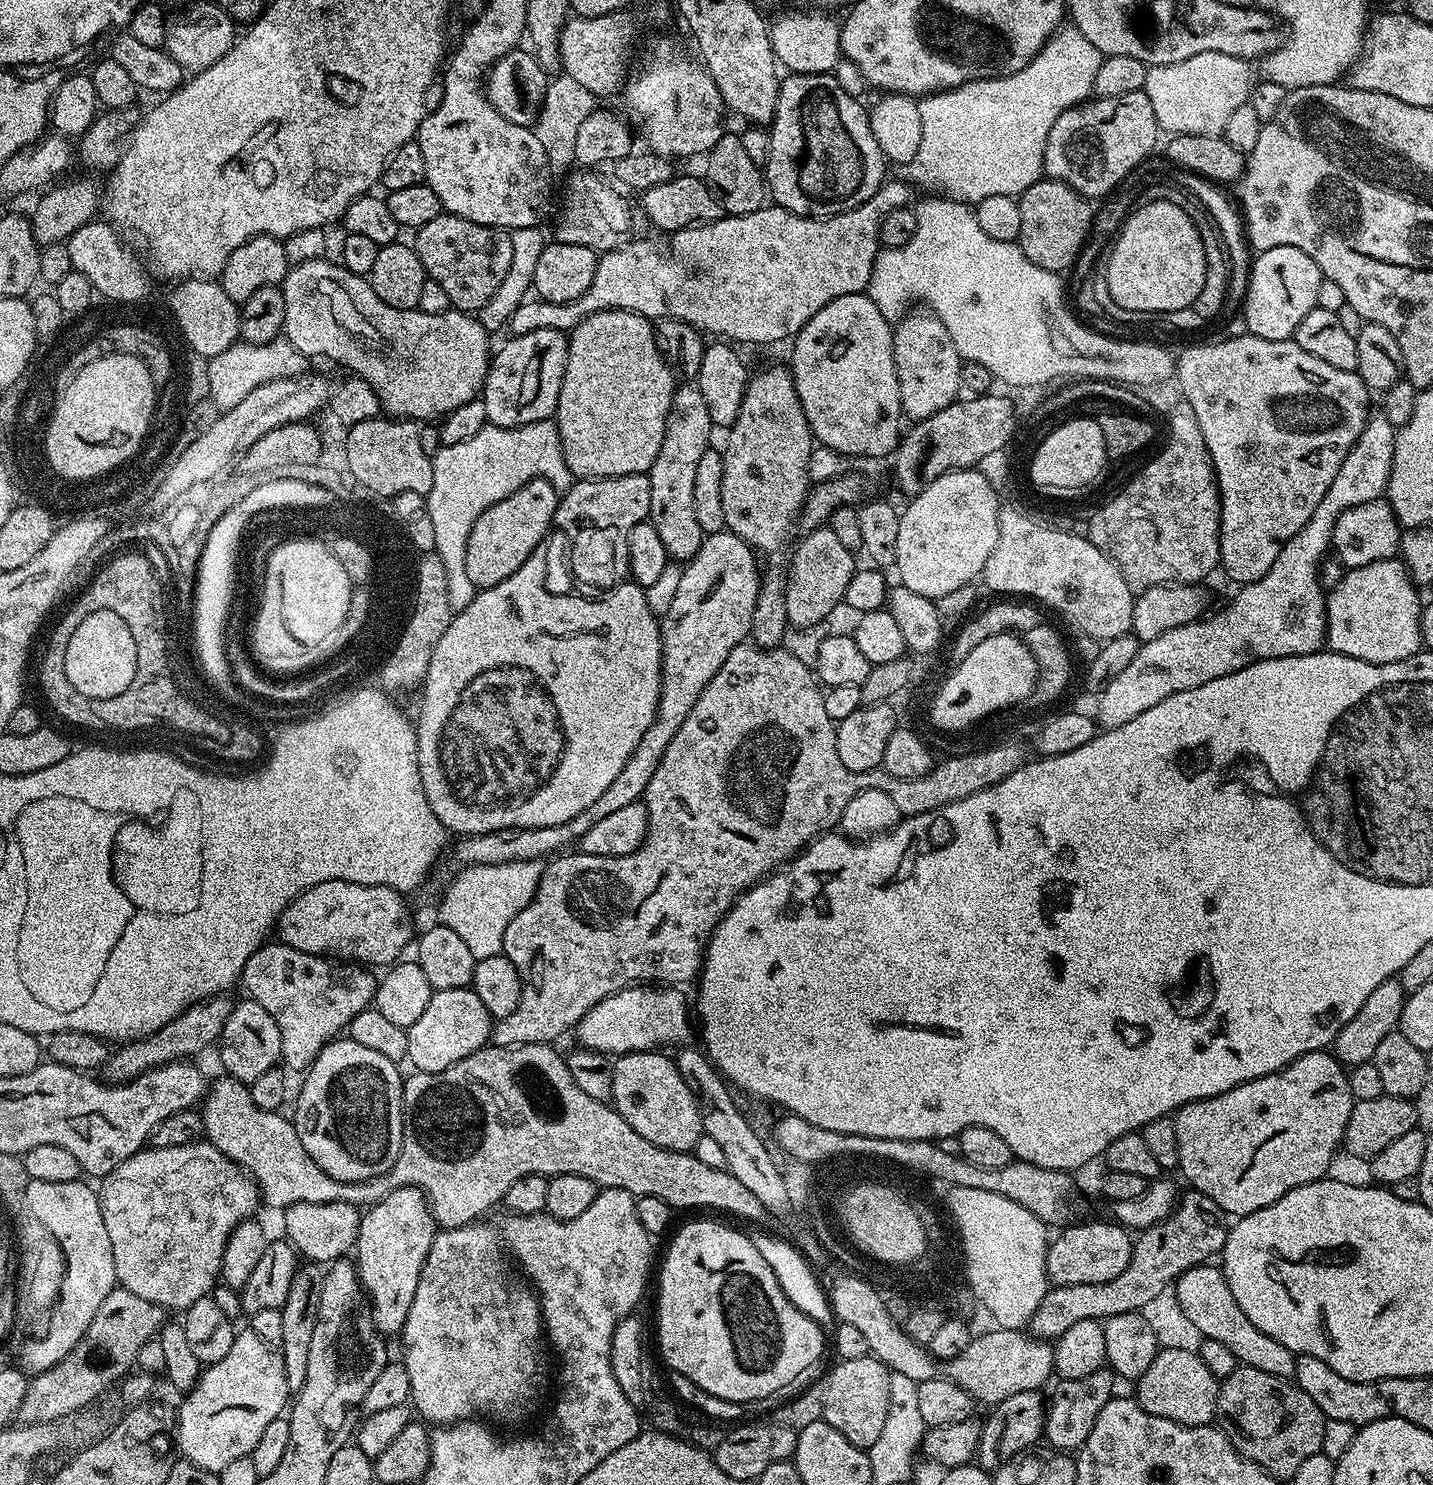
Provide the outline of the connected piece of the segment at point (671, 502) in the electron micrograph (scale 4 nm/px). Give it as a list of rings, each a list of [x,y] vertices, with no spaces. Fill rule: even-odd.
[[[681,383],[670,406],[662,450],[658,450],[658,458],[654,458],[652,469],[646,473],[650,482],[648,520],[661,535],[662,546],[666,546],[669,557],[676,562],[687,562],[694,554],[698,554],[698,546],[706,535],[694,515],[694,477],[702,454],[706,454],[713,443],[712,432],[714,425],[702,394],[695,383]]]

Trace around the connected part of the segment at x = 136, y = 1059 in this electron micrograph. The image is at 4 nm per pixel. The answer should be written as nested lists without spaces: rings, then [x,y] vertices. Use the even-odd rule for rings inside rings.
[[[218,994],[204,1001],[189,1005],[187,1011],[172,1018],[170,1023],[164,1024],[158,1031],[127,1041],[120,1048],[109,1055],[102,1069],[103,1077],[109,1083],[124,1083],[133,1080],[150,1069],[160,1068],[162,1065],[180,1062],[194,1058],[192,1056],[206,1049],[211,1043],[220,1039],[222,1026],[229,1017],[233,1006],[233,999],[224,994]]]

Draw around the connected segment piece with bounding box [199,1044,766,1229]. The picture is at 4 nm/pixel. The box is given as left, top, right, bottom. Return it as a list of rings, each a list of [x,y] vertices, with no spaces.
[[[523,1044],[517,1048],[485,1046],[478,1049],[476,1055],[462,1058],[462,1062],[458,1062],[441,1072],[413,1071],[412,1077],[407,1077],[404,1080],[404,1133],[402,1134],[402,1146],[398,1150],[398,1158],[385,1176],[379,1176],[373,1180],[338,1182],[334,1178],[330,1178],[330,1174],[326,1174],[326,1170],[322,1170],[322,1166],[318,1166],[318,1162],[314,1162],[314,1158],[310,1158],[306,1154],[306,1150],[302,1146],[302,1138],[298,1138],[295,1123],[289,1117],[287,1120],[279,1111],[260,1109],[254,1104],[254,1099],[251,1098],[249,1085],[243,1084],[242,1081],[227,1074],[220,1074],[220,1077],[213,1084],[211,1081],[207,1085],[206,1095],[203,1097],[202,1107],[199,1109],[203,1135],[206,1137],[207,1143],[213,1144],[222,1154],[226,1154],[226,1158],[230,1158],[252,1177],[260,1191],[261,1201],[265,1205],[269,1204],[272,1208],[278,1208],[278,1210],[285,1210],[294,1203],[330,1204],[339,1200],[357,1206],[371,1206],[379,1202],[387,1192],[393,1192],[395,1188],[416,1188],[428,1200],[428,1208],[432,1211],[432,1216],[441,1229],[461,1228],[479,1221],[483,1217],[480,1216],[483,1212],[490,1211],[495,1204],[499,1205],[504,1199],[506,1190],[510,1190],[510,1185],[518,1182],[518,1178],[526,1178],[530,1174],[549,1178],[558,1174],[582,1174],[582,1178],[590,1178],[590,1182],[594,1182],[601,1189],[621,1188],[635,1197],[662,1198],[662,1202],[666,1202],[674,1210],[680,1210],[680,1208],[717,1208],[720,1212],[733,1212],[734,1215],[745,1216],[748,1220],[756,1220],[760,1215],[765,1215],[766,1209],[762,1201],[754,1198],[754,1194],[750,1194],[750,1190],[746,1190],[746,1186],[742,1186],[742,1182],[738,1182],[738,1178],[734,1178],[725,1169],[705,1166],[703,1162],[698,1162],[698,1158],[692,1152],[675,1152],[674,1150],[666,1150],[662,1146],[654,1146],[654,1142],[646,1142],[646,1138],[642,1138],[642,1134],[638,1134],[638,1130],[634,1130],[630,1126],[630,1122],[626,1122],[619,1116],[611,1103],[598,1098],[590,1098],[590,1094],[585,1094],[574,1083],[574,1077],[570,1075],[568,1069],[567,1059],[563,1055],[559,1056],[554,1049],[552,1044]]]

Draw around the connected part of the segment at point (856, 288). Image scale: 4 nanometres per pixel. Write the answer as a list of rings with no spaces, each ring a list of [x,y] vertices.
[[[903,178],[885,179],[881,184],[880,189],[875,192],[866,202],[862,202],[862,206],[858,206],[854,210],[846,210],[839,212],[833,216],[799,216],[793,212],[787,212],[785,208],[779,206],[765,206],[754,210],[745,216],[730,216],[725,215],[720,220],[715,220],[709,224],[695,224],[693,228],[683,228],[677,232],[671,233],[667,237],[668,244],[655,244],[652,240],[636,240],[629,239],[627,243],[621,245],[611,252],[605,252],[596,261],[596,269],[594,270],[594,282],[590,286],[590,290],[586,290],[586,294],[582,294],[574,302],[546,302],[541,298],[532,298],[527,302],[522,303],[514,310],[510,321],[510,330],[512,336],[521,336],[522,334],[531,334],[534,330],[558,330],[559,332],[568,334],[573,328],[576,328],[590,314],[595,312],[605,312],[606,310],[626,310],[627,312],[637,312],[639,316],[646,316],[653,322],[661,320],[684,320],[688,324],[692,324],[700,329],[701,333],[707,334],[712,338],[723,338],[728,342],[740,344],[776,344],[779,340],[795,337],[797,332],[806,326],[806,322],[810,322],[810,318],[814,318],[814,314],[818,314],[818,310],[822,310],[822,306],[826,306],[830,302],[834,302],[834,298],[842,298],[843,296],[855,296],[863,293],[870,282],[870,274],[876,270],[876,255],[882,251],[880,242],[880,223],[885,220],[888,215],[894,210],[911,205],[913,185],[909,184]]]

